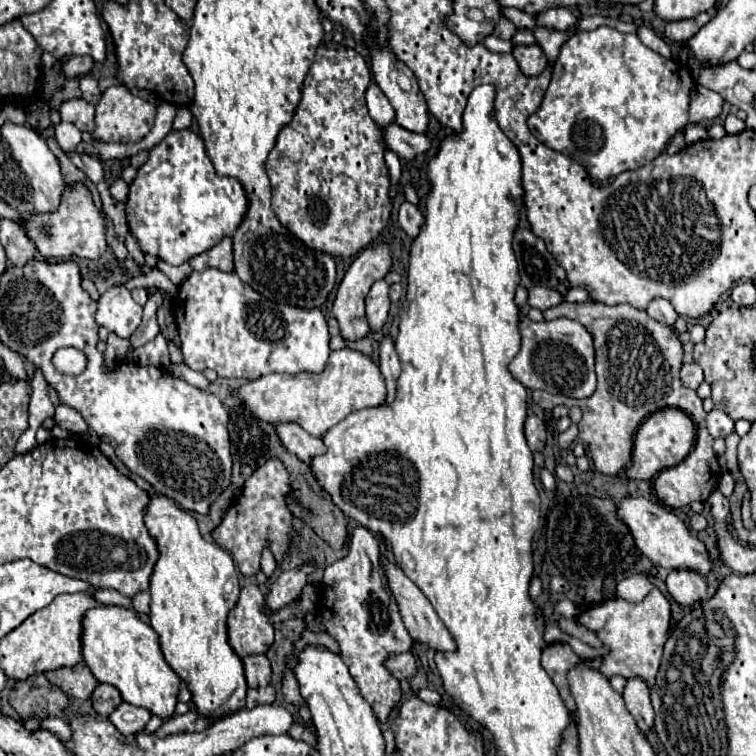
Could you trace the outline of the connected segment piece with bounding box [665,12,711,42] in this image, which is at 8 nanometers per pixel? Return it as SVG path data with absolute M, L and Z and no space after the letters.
M703 12L695 18L689 20L675 20L675 22L665 22L665 36L673 42L687 42L699 28L703 28L711 20L709 12Z

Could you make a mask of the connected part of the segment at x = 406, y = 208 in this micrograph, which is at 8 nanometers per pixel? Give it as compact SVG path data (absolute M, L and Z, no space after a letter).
M403 202L399 208L399 226L411 238L415 238L419 234L419 228L423 228L423 214L419 212L419 208L409 202Z

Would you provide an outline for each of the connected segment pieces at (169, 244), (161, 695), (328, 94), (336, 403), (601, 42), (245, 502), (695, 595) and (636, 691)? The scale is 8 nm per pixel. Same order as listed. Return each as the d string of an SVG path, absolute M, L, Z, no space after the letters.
M191 130L169 132L151 152L147 162L139 168L137 178L129 188L127 200L127 222L129 230L135 234L141 250L145 254L155 254L157 258L179 266L191 256L197 256L225 236L231 236L247 212L247 196L243 186L235 178L221 178L215 174L211 160L205 154L203 140Z
M99 606L87 610L83 618L83 660L99 682L113 684L129 704L149 710L161 720L169 720L177 706L181 678L163 660L155 630L143 624L133 610L121 606Z
M319 46L303 82L303 98L295 110L293 122L279 132L277 144L267 158L275 216L309 248L331 256L355 256L379 236L391 216L391 178L385 164L387 144L383 140L383 130L371 120L365 106L365 90L369 84L371 70L361 54L353 48L335 50Z
M343 348L331 352L327 368L321 374L267 374L247 382L235 394L243 398L247 408L255 412L257 418L269 424L297 422L311 436L321 438L329 428L345 420L351 412L381 406L385 402L385 380L379 372L379 366L369 356L351 348Z
M599 26L593 32L575 32L561 46L543 104L527 124L539 142L575 158L593 180L609 180L625 170L635 170L639 164L651 162L659 156L659 150L665 150L667 142L685 128L689 120L693 88L695 78L689 68L685 76L677 62L643 46L637 34L623 34L611 26Z
M267 460L251 478L247 478L243 486L243 494L233 504L223 522L213 530L213 538L219 546L223 546L233 560L237 560L239 570L243 576L253 576L259 570L259 558L261 550L267 540L271 540L271 550L277 560L281 560L287 554L289 548L289 536L291 532L291 512L285 504L287 494L291 492L289 486L289 474L285 466L279 460Z
M673 570L667 576L667 590L679 604L695 604L707 596L705 578L695 570Z
M629 678L627 686L623 690L623 700L627 710L631 712L631 716L635 718L639 730L649 736L651 732L655 732L655 712L651 708L649 702L649 688L641 678Z

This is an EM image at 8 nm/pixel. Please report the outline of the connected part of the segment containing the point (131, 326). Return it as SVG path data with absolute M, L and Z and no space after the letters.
M113 286L99 298L95 322L99 326L105 326L109 332L117 334L119 338L129 338L141 324L141 316L143 316L143 306L139 306L131 298L129 290Z

